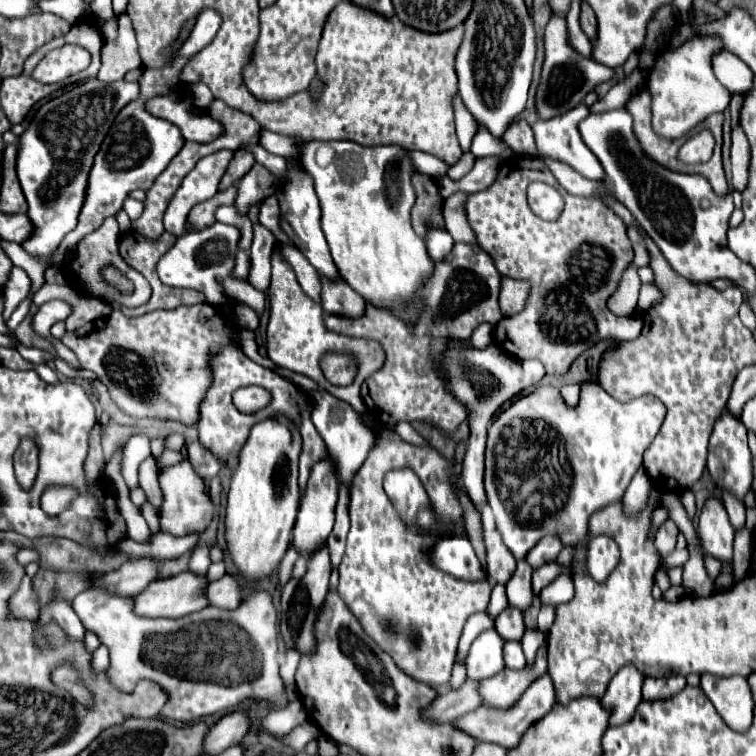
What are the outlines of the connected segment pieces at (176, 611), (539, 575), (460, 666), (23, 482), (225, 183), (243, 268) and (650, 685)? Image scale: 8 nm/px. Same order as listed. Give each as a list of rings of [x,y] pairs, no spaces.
[[[191,571],[177,577],[157,579],[143,593],[135,597],[135,609],[139,615],[149,617],[183,617],[209,607],[205,597],[207,577]]]
[[[547,563],[547,565],[539,567],[539,569],[535,569],[535,571],[533,571],[533,579],[531,579],[533,593],[539,595],[539,591],[541,591],[543,587],[547,587],[547,585],[549,585],[557,575],[561,575],[561,573],[569,573],[569,569],[567,569],[567,567],[559,567],[557,563]]]
[[[457,661],[455,667],[453,667],[453,675],[451,675],[451,687],[457,689],[459,685],[463,685],[467,679],[467,667],[465,667],[465,661]]]
[[[25,437],[15,451],[15,475],[23,489],[29,489],[35,481],[38,472],[38,453],[37,445],[33,439]]]
[[[239,149],[235,151],[233,159],[231,159],[231,167],[227,169],[227,175],[223,175],[221,183],[219,183],[219,191],[225,191],[227,187],[235,185],[251,167],[255,165],[255,155],[249,149]]]
[[[239,249],[237,251],[237,261],[235,261],[235,269],[233,269],[233,277],[235,279],[247,279],[249,275],[249,269],[251,269],[251,263],[249,263],[249,253]]]
[[[673,675],[673,677],[663,677],[663,679],[653,679],[647,677],[643,683],[643,699],[653,701],[653,699],[669,699],[683,691],[685,687],[685,677],[683,675]]]

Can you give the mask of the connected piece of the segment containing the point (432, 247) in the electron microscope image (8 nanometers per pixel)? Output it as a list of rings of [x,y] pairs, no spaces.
[[[433,227],[431,235],[425,235],[425,245],[427,245],[427,253],[431,259],[439,261],[443,259],[443,255],[447,255],[447,251],[451,251],[453,247],[453,239],[445,229],[437,229]]]

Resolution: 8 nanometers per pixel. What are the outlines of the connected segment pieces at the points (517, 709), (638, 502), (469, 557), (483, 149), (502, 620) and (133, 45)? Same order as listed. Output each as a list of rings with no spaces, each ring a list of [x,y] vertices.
[[[545,673],[543,677],[535,679],[535,683],[531,683],[531,687],[519,697],[519,701],[507,709],[507,711],[499,711],[499,709],[489,709],[487,705],[463,715],[463,719],[455,719],[455,727],[459,727],[461,731],[467,731],[467,735],[473,735],[477,741],[491,741],[491,743],[499,743],[505,749],[513,749],[519,745],[523,733],[537,723],[539,719],[543,719],[555,705],[555,689],[553,689],[553,681],[551,677]]]
[[[641,467],[641,469],[635,473],[635,477],[633,477],[633,481],[631,481],[631,485],[629,485],[629,489],[627,489],[625,497],[623,497],[625,513],[627,513],[627,515],[633,515],[633,513],[641,511],[641,509],[647,505],[649,489],[651,489],[649,475],[647,475],[645,467]]]
[[[465,531],[457,539],[441,539],[431,553],[431,561],[435,563],[435,567],[441,567],[441,571],[457,579],[467,579],[467,581],[487,579],[485,573],[481,571],[481,563]]]
[[[479,131],[473,139],[473,145],[471,145],[471,153],[475,157],[489,157],[496,155],[504,158],[509,158],[513,151],[505,145],[502,139],[497,139],[493,135],[487,135],[485,131]]]
[[[507,607],[497,619],[495,619],[495,629],[505,641],[521,641],[525,633],[525,621],[523,621],[523,611],[517,607]]]
[[[123,13],[119,19],[119,35],[115,41],[107,41],[101,47],[101,69],[97,79],[103,83],[121,81],[129,71],[141,67],[141,58],[137,53],[137,40],[131,19]]]

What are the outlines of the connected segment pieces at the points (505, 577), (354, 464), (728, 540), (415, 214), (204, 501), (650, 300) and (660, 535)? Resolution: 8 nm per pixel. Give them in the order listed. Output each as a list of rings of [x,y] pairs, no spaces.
[[[489,505],[481,507],[481,521],[483,521],[483,535],[487,545],[487,573],[489,583],[507,583],[515,571],[515,557],[499,539],[499,531],[495,527],[495,519]]]
[[[315,391],[311,393],[313,397],[313,411],[311,411],[311,421],[315,423],[319,435],[323,437],[329,455],[333,457],[335,465],[337,465],[337,475],[345,485],[351,485],[353,473],[365,463],[369,451],[375,447],[377,443],[377,433],[373,429],[369,429],[361,415],[349,405],[343,403],[341,399],[335,399],[331,393],[327,391]]]
[[[711,497],[699,517],[699,527],[697,527],[699,539],[703,543],[705,553],[711,557],[719,559],[721,563],[731,563],[733,561],[733,535],[735,529],[731,527],[727,519],[725,507]]]
[[[415,173],[413,187],[415,187],[416,201],[411,210],[412,227],[423,237],[427,233],[427,223],[435,223],[443,227],[439,185],[431,177],[423,173]]]
[[[181,461],[173,467],[163,467],[159,471],[159,483],[163,491],[163,503],[159,509],[159,525],[163,533],[171,533],[175,537],[185,537],[191,533],[201,535],[213,517],[213,501],[201,483],[201,477],[193,471],[189,461]]]
[[[643,285],[641,287],[641,293],[639,293],[639,311],[645,313],[649,311],[655,303],[659,303],[659,299],[663,299],[663,293],[653,287],[653,285]]]
[[[665,521],[665,523],[657,529],[655,545],[657,545],[661,557],[667,557],[669,553],[673,553],[675,543],[677,543],[677,535],[679,535],[679,529],[675,527],[673,521]]]

